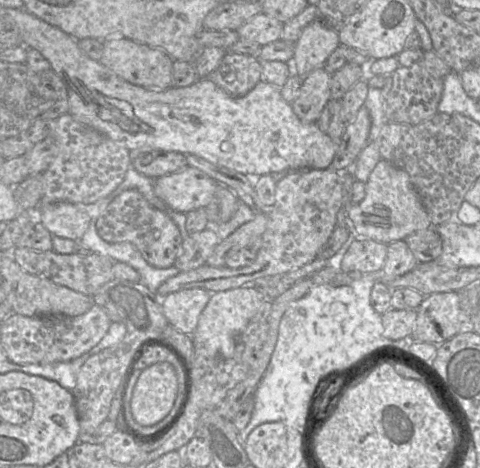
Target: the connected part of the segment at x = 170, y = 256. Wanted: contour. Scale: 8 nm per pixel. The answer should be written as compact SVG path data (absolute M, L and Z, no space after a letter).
M129 189L116 196L96 222L99 236L110 243L130 242L142 257L156 268L172 266L181 253L183 236L170 218L169 210L160 210L135 189Z

